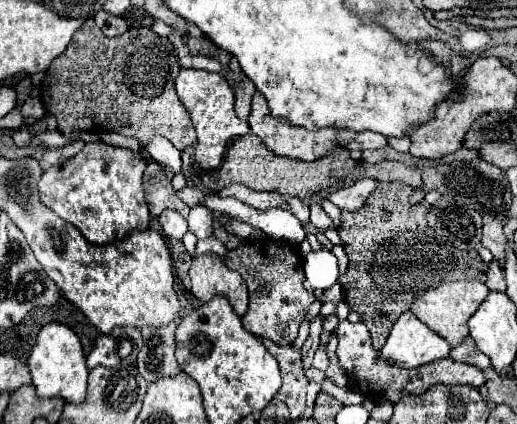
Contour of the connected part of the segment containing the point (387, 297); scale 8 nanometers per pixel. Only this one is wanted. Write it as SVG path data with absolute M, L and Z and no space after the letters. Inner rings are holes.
M379 183L377 191L369 195L365 205L357 211L341 211L341 223L337 227L337 233L341 237L341 243L349 255L349 267L345 275L339 275L337 283L343 287L347 305L351 311L361 315L361 321L369 327L373 347L379 351L385 345L385 339L397 321L397 317L403 311L409 311L411 303L425 293L427 289L433 289L445 281L485 281L487 275L487 263L479 257L479 253L473 251L461 251L453 247L453 243L445 243L427 223L427 213L431 205L427 201L411 203L409 197L415 189L405 183ZM383 211L389 213L389 217L383 217Z

